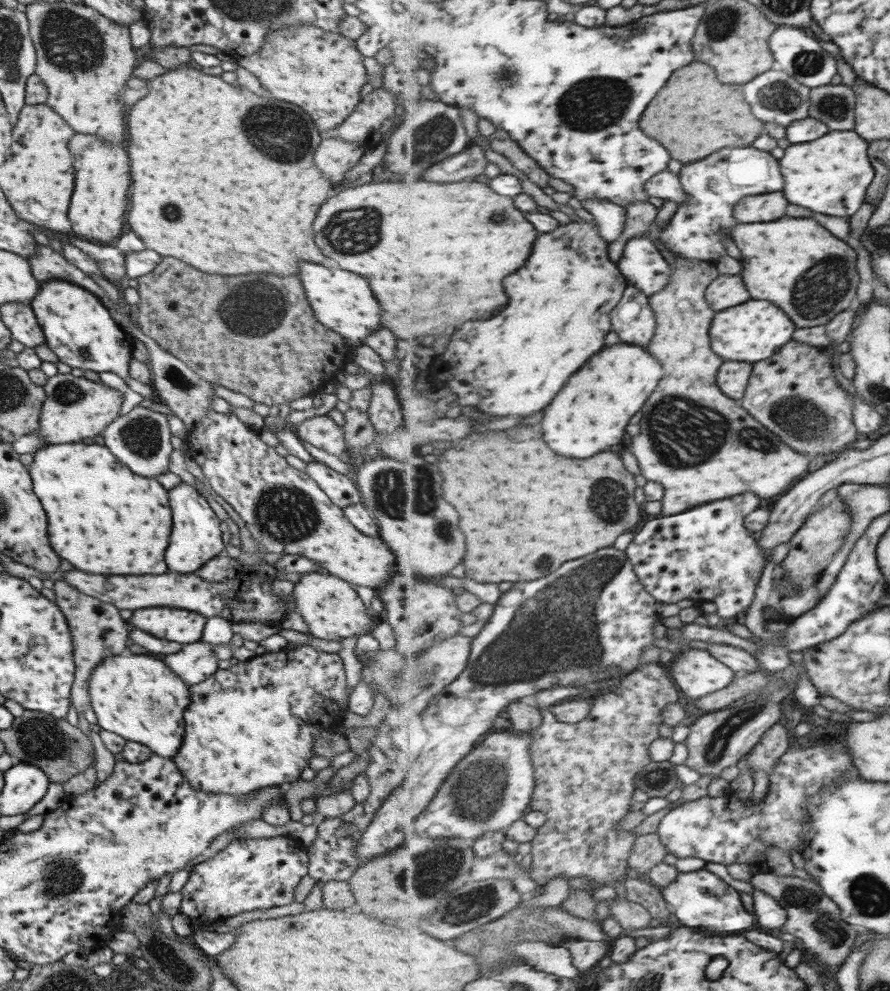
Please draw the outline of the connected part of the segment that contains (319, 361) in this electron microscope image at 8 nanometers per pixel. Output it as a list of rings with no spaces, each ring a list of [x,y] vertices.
[[[161,257],[155,268],[136,277],[139,301],[138,312],[134,315],[136,326],[141,332],[141,337],[149,337],[156,342],[165,352],[181,360],[197,377],[208,381],[211,384],[217,383],[219,386],[227,388],[232,392],[245,395],[255,403],[261,403],[271,407],[273,405],[293,402],[293,400],[306,395],[318,392],[320,388],[327,384],[327,381],[334,382],[337,373],[341,372],[346,362],[351,361],[353,347],[343,345],[343,338],[340,334],[333,332],[330,328],[319,324],[313,316],[313,311],[309,306],[299,280],[295,276],[271,276],[271,274],[247,274],[247,276],[219,276],[219,274],[207,274],[199,272],[191,266],[187,266],[181,260],[175,258]]]

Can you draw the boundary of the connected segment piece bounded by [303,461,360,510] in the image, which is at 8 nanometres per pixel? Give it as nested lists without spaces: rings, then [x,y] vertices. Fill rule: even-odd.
[[[319,461],[306,462],[303,471],[316,482],[332,505],[339,509],[360,503],[358,490],[352,483],[353,479],[348,478],[347,475],[337,473]]]

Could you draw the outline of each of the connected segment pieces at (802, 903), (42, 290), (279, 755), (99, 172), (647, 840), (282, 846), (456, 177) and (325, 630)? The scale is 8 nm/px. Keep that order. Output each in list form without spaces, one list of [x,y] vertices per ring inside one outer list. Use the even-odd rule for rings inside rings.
[[[772,871],[755,874],[751,884],[754,889],[770,894],[787,910],[789,921],[782,931],[794,935],[805,952],[817,954],[820,962],[829,966],[843,966],[854,950],[859,928],[845,922],[841,908],[825,894],[819,882],[803,880],[793,875],[781,877]]]
[[[51,279],[39,283],[38,291],[28,303],[34,312],[36,323],[43,333],[44,344],[59,359],[58,362],[63,362],[69,368],[77,368],[82,372],[85,370],[96,373],[111,372],[123,380],[129,378],[128,368],[132,359],[130,354],[133,339],[111,318],[110,312],[92,292],[72,282]]]
[[[309,645],[297,646],[293,650],[283,648],[277,652],[266,652],[263,655],[257,655],[243,662],[238,661],[236,665],[231,665],[227,669],[217,669],[211,676],[208,676],[203,682],[198,682],[188,686],[189,704],[183,711],[184,733],[181,746],[172,756],[177,770],[181,776],[188,782],[193,790],[209,792],[211,794],[229,794],[237,796],[239,794],[248,794],[248,792],[258,790],[264,787],[288,784],[294,780],[299,780],[299,773],[302,768],[307,766],[309,758],[314,756],[311,750],[311,740],[323,730],[336,732],[337,724],[341,725],[341,716],[346,710],[347,694],[345,693],[345,678],[343,663],[337,653],[325,653],[317,651]]]
[[[74,133],[69,142],[69,152],[73,154],[75,172],[75,186],[67,212],[70,230],[88,241],[107,242],[117,238],[122,233],[129,190],[129,160],[123,146],[109,146],[109,142],[101,142],[101,138]]]
[[[658,832],[643,834],[637,838],[637,844],[633,846],[629,865],[637,872],[637,878],[648,879],[651,868],[663,863],[668,854],[669,850],[661,841]]]
[[[285,836],[231,840],[217,854],[192,866],[188,880],[180,890],[182,899],[178,913],[183,914],[185,920],[195,930],[198,925],[222,923],[227,917],[233,917],[241,912],[269,910],[269,908],[277,908],[277,906],[290,905],[295,900],[293,897],[295,887],[301,878],[307,875],[307,866],[306,848],[297,840]]]
[[[471,144],[461,152],[450,156],[425,171],[425,180],[429,182],[461,182],[481,176],[489,165],[483,149]]]
[[[325,571],[302,574],[294,582],[291,595],[295,611],[307,624],[308,633],[315,638],[339,642],[353,637],[354,634],[371,633],[371,629],[367,630],[366,627],[369,624],[368,610],[361,603],[361,599],[348,582],[332,574]]]

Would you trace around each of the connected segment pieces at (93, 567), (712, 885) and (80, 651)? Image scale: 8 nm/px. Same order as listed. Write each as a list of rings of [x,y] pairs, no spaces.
[[[65,443],[45,445],[33,453],[29,464],[33,492],[47,514],[49,546],[67,560],[73,568],[89,574],[163,574],[167,570],[163,552],[169,542],[171,512],[167,506],[167,491],[154,478],[141,478],[125,468],[105,445],[96,443]]]
[[[709,870],[683,872],[663,891],[666,902],[673,907],[677,921],[685,927],[711,928],[713,932],[735,933],[741,930],[749,931],[753,926],[759,928],[758,919],[745,910],[739,892]]]
[[[57,581],[55,584],[56,586],[51,589],[55,595],[54,603],[63,613],[73,642],[74,679],[70,686],[70,700],[78,716],[79,712],[83,712],[90,707],[87,683],[92,670],[101,661],[104,661],[104,658],[121,654],[128,636],[125,632],[125,622],[121,620],[121,624],[119,624],[119,614],[113,606],[81,594],[77,589],[67,586],[65,582]]]

